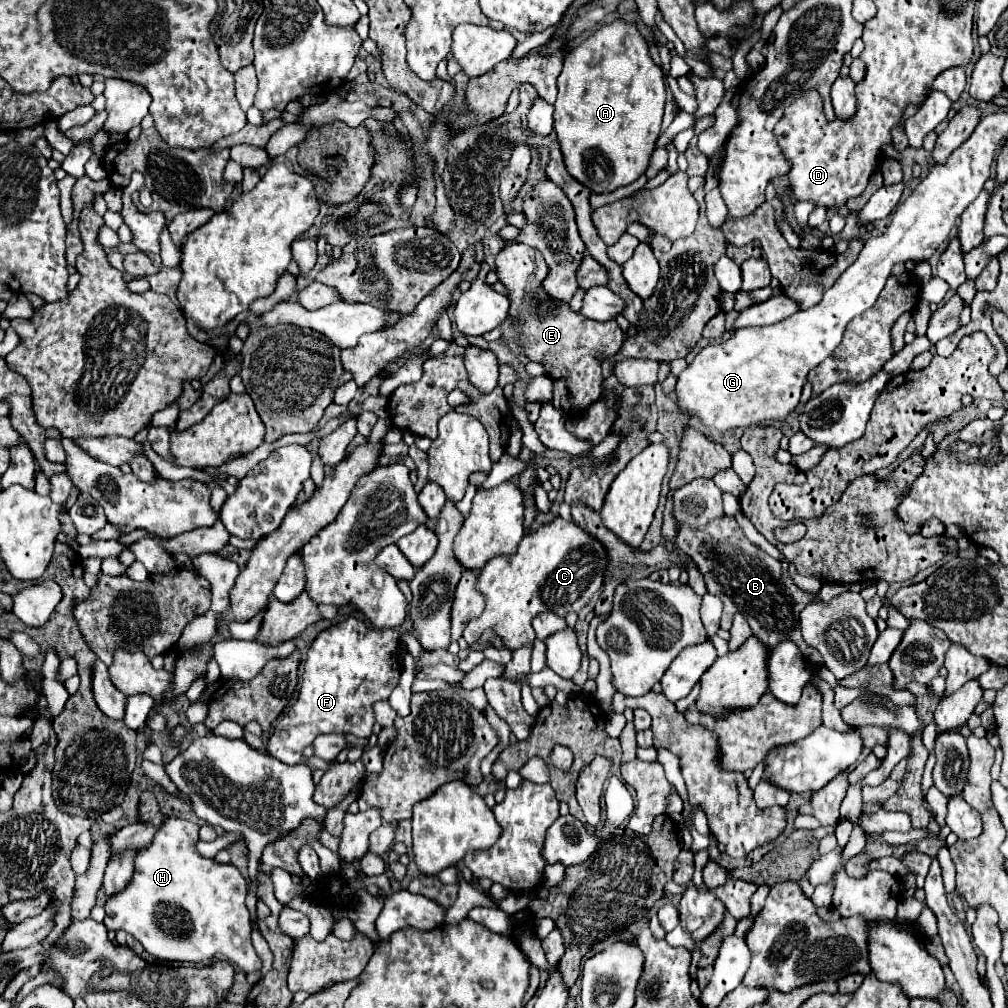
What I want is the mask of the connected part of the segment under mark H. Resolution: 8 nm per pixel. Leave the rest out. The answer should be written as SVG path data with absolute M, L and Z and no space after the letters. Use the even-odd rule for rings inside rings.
M167 817L163 827L155 833L153 837L153 843L139 851L139 855L135 857L135 875L131 879L131 883L119 893L119 895L113 895L107 899L107 905L105 905L105 919L103 923L107 925L107 929L123 929L127 933L131 933L143 947L147 953L151 953L153 957L157 959L165 959L165 961L187 961L187 963L211 963L213 959L225 959L237 967L241 967L245 973L253 973L253 971L261 971L261 959L259 955L255 953L253 949L253 943L251 943L251 915L249 915L249 909L245 907L245 897L247 897L247 881L245 877L239 873L239 869L235 865L217 865L213 859L201 859L199 853L195 851L195 841L199 839L199 825L191 823L191 821L183 821L183 819L177 819L177 817Z

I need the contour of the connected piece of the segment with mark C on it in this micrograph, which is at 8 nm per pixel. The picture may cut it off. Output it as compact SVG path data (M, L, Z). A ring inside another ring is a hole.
M555 517L537 531L523 537L519 549L511 557L493 557L479 573L477 589L485 595L485 611L471 619L463 631L465 641L471 645L479 641L485 629L493 629L503 637L509 649L519 649L535 639L531 621L541 611L559 609L559 617L579 613L591 597L603 587L609 555L603 543L591 533L581 529L573 519L565 521Z

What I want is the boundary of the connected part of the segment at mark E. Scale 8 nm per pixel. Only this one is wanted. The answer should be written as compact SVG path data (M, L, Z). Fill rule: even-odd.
M505 245L503 251L497 255L495 265L499 281L509 289L509 315L517 319L519 331L525 335L523 345L527 357L531 361L543 361L551 379L567 379L573 407L579 413L585 411L601 397L603 391L603 375L601 365L597 361L597 353L609 357L621 349L625 339L621 327L615 321L589 321L581 313L573 311L567 303L559 303L547 297L541 287L541 281L549 273L547 263L543 261L543 255L537 253L537 249L531 249L529 245Z

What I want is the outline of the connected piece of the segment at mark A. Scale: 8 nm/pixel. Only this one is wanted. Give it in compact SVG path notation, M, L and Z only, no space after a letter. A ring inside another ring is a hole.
M615 19L599 27L579 47L567 53L563 71L557 77L557 87L559 95L555 101L553 129L557 133L559 147L565 157L567 171L595 193L609 193L621 185L629 185L635 179L639 179L649 165L649 157L661 133L661 119L665 107L665 79L663 69L653 61L649 53L649 43L639 33L637 25L629 25L623 19ZM595 151L601 153L601 165L603 169L607 167L607 177L595 175L593 167L599 163Z

